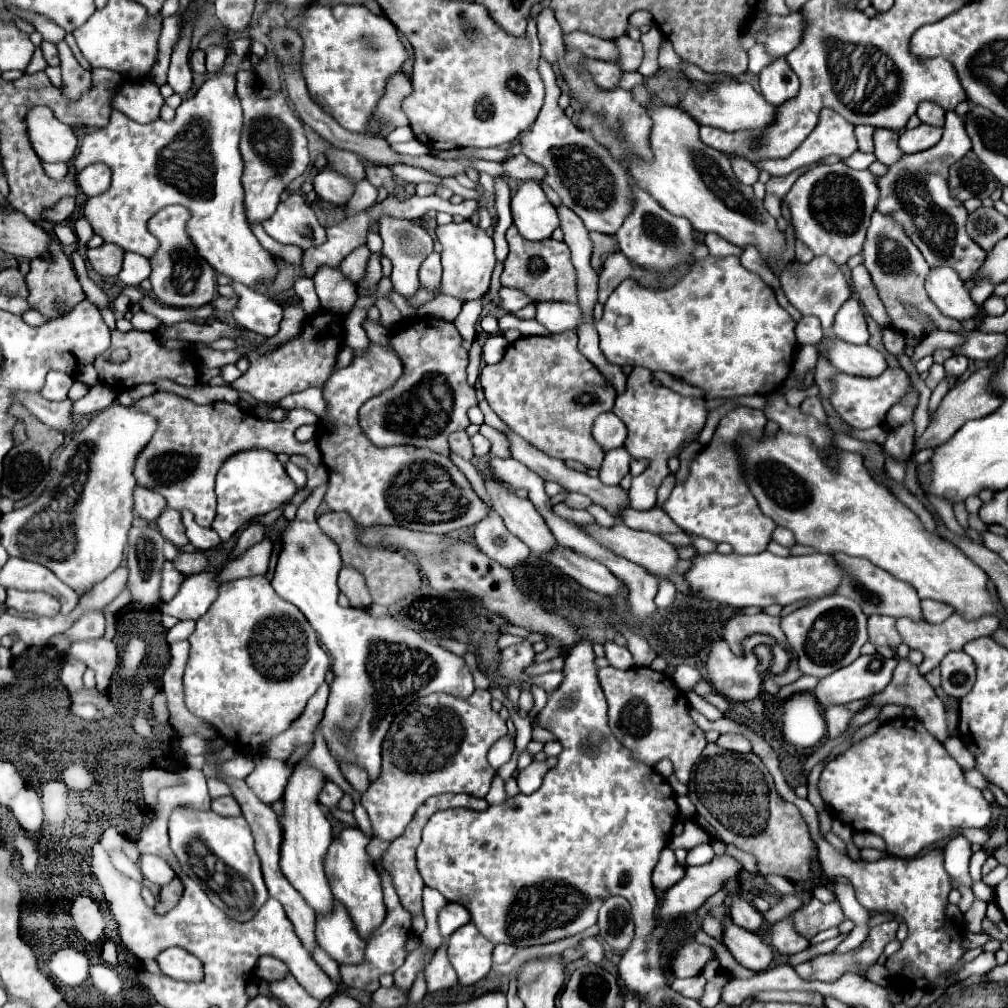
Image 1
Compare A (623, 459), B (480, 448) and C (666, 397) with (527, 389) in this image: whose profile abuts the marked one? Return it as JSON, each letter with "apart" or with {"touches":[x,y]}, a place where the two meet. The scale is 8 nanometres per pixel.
{"A":{"touches":[602,460]},"B":"apart","C":{"touches":[614,402]}}

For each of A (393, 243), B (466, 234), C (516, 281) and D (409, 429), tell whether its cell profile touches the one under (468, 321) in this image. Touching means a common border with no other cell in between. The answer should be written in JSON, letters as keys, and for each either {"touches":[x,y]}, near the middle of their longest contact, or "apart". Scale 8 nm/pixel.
{"A":"apart","B":{"touches":[473,299]},"C":"apart","D":{"touches":[457,331]}}

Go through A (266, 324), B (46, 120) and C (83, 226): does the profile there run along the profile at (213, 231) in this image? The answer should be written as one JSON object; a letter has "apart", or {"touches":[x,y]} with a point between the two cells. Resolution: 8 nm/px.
{"A":{"touches":[243,284]},"B":{"touches":[74,156]},"C":{"touches":[89,224]}}

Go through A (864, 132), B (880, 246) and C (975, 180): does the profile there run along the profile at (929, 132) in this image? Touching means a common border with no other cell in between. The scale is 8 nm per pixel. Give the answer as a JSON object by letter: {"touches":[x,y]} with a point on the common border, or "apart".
{"A":"apart","B":"apart","C":"apart"}

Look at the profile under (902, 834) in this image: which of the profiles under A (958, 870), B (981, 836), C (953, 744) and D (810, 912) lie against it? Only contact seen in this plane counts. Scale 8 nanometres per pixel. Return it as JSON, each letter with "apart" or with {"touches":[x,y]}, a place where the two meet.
{"A":{"touches":[948,840]},"B":{"touches":[970,827]},"C":{"touches":[952,757]},"D":"apart"}

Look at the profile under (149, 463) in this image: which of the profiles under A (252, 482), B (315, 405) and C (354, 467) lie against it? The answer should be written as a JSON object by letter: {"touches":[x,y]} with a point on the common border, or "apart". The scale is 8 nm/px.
{"A":{"touches":[220,468]},"B":{"touches":[306,409]},"C":{"touches":[319,452]}}

